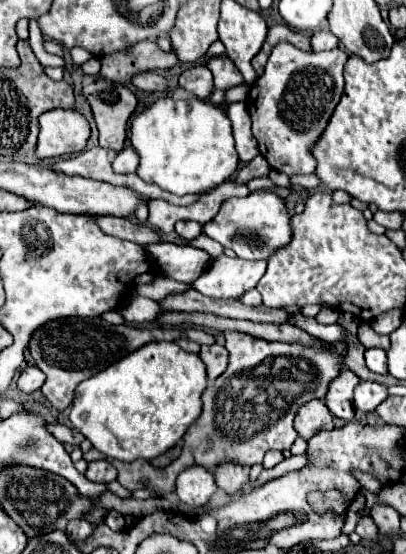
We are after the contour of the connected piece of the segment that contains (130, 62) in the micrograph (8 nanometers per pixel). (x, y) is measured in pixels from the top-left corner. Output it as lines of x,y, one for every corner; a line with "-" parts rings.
141,41
127,49
127,53
111,53
101,59
101,77
113,83
129,83
135,73
165,71
177,65
177,55
173,51
163,51
155,41

